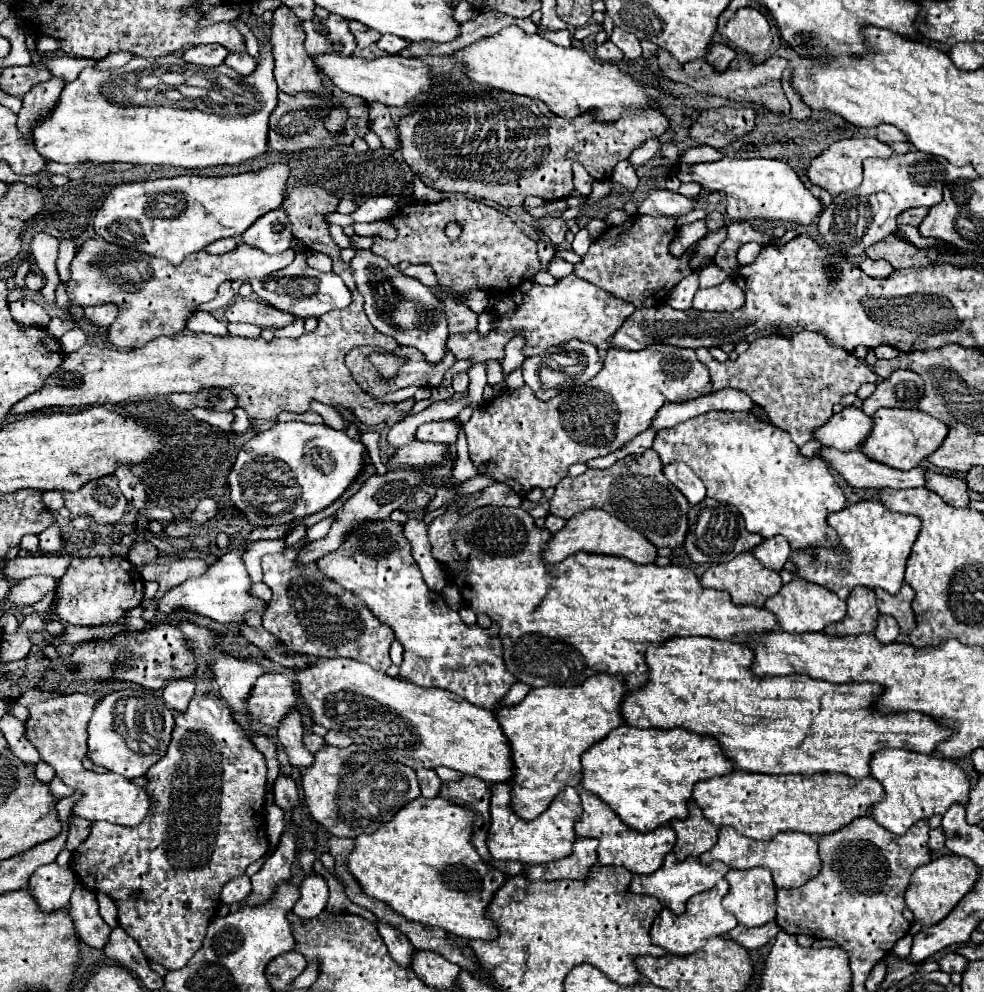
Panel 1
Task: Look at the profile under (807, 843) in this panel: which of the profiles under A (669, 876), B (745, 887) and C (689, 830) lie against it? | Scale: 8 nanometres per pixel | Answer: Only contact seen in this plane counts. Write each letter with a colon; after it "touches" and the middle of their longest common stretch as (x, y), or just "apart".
A: touches (714, 861)
B: touches (761, 867)
C: touches (714, 845)

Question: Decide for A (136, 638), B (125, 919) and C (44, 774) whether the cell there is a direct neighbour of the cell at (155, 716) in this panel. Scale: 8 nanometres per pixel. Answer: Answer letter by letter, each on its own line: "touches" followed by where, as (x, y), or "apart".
A: touches (142, 688)
B: touches (167, 746)
C: apart

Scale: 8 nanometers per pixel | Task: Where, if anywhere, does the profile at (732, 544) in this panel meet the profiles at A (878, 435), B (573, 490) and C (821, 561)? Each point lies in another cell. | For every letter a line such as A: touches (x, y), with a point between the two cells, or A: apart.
A: apart
B: touches (687, 520)
C: apart

